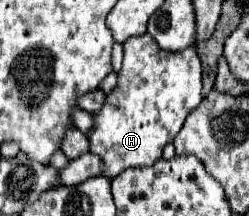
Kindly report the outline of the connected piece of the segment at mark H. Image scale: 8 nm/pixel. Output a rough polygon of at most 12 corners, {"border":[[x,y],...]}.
{"border":[[129,37],[95,113],[105,177],[153,165],[201,105],[195,47]]}

